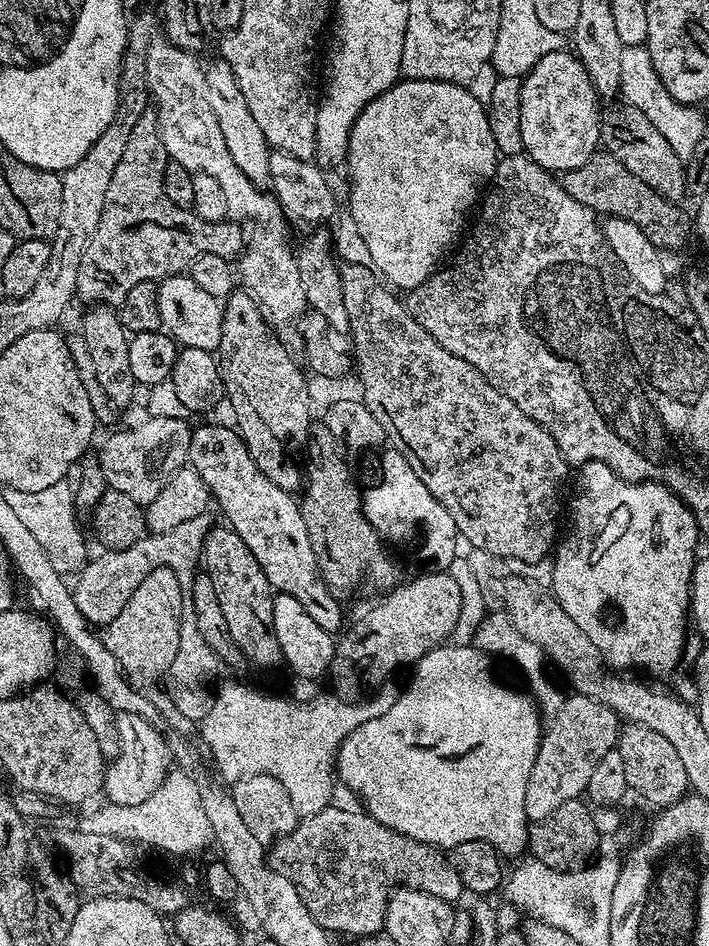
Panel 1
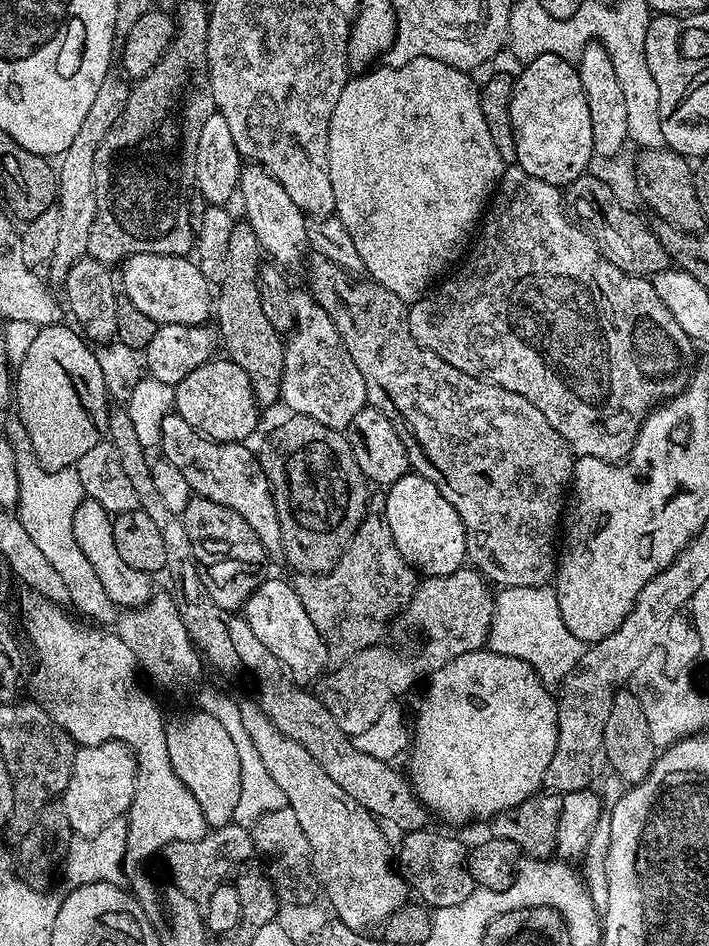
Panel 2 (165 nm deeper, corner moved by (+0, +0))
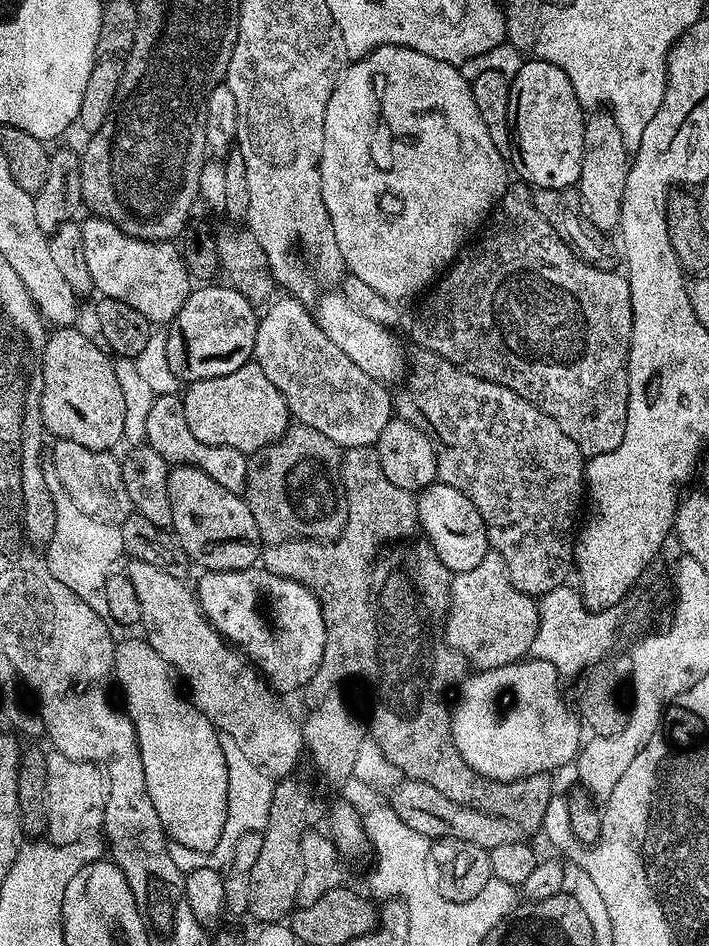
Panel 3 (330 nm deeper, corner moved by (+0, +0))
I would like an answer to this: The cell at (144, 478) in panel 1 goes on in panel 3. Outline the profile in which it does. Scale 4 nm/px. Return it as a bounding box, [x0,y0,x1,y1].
[51,440,133,525]

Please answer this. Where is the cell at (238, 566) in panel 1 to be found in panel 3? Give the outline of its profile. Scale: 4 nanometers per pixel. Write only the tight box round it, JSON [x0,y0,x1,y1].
[168,464,262,572]

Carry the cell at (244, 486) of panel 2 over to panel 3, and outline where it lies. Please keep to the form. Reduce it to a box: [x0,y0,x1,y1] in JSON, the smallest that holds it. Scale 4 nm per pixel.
[146,395,249,493]

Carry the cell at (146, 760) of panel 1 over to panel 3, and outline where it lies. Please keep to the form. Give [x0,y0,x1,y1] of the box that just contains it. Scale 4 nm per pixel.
[44,750,109,846]

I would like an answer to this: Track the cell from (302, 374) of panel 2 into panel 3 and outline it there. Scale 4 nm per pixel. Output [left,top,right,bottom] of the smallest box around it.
[254,298,394,450]

